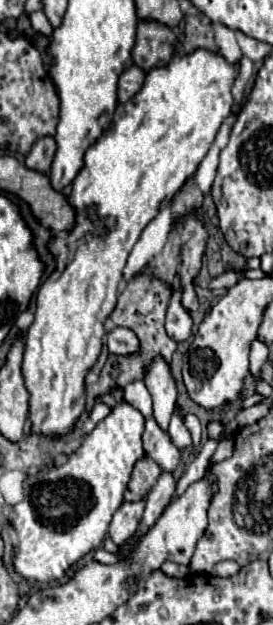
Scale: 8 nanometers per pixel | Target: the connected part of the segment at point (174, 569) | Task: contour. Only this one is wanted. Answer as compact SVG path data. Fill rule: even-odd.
M164 561L162 567L160 567L168 577L186 577L188 569L184 565L178 565L178 563L172 563L172 561Z

